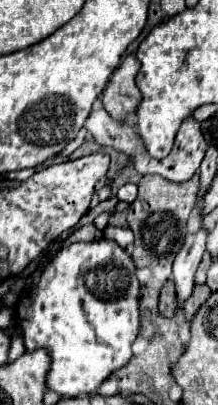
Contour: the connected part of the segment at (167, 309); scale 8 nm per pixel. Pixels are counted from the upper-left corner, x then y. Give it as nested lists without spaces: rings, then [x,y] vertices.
[[[165,281],[165,289],[161,289],[161,295],[159,295],[159,309],[161,309],[161,315],[165,317],[173,317],[177,309],[181,309],[181,303],[177,305],[175,303],[175,291],[173,291],[173,281]]]

